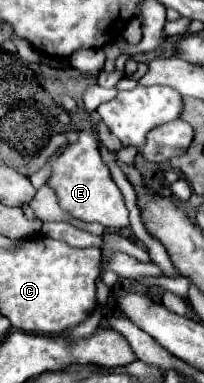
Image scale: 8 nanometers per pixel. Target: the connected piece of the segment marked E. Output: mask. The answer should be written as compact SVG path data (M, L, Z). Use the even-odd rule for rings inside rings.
M80 132L80 138L74 144L66 144L56 152L50 166L52 174L46 180L46 184L56 192L58 204L64 212L82 222L100 222L106 228L128 226L128 208L118 186L110 176L108 166L100 158L94 132Z

